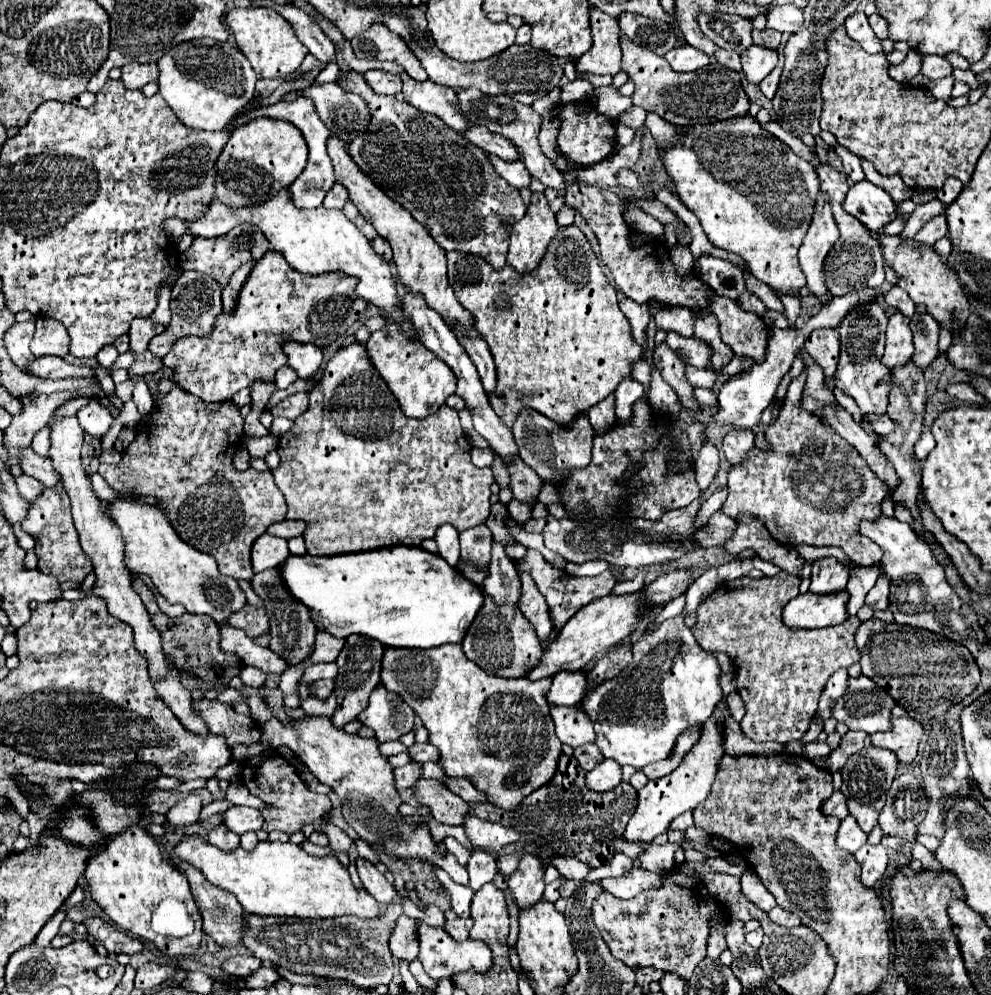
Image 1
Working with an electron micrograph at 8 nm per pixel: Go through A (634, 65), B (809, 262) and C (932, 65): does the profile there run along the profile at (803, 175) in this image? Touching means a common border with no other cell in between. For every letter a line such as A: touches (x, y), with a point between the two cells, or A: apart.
A: touches (693, 125)
B: touches (804, 238)
C: apart

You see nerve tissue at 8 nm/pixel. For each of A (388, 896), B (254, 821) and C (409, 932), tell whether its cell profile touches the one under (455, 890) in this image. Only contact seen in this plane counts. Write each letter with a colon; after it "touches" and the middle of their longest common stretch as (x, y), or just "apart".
A: apart
B: apart
C: apart

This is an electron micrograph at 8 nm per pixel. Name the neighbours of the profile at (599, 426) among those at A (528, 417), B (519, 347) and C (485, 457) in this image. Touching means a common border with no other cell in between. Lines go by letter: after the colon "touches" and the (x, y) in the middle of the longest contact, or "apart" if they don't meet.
A: touches (590, 423)
B: touches (599, 401)
C: apart

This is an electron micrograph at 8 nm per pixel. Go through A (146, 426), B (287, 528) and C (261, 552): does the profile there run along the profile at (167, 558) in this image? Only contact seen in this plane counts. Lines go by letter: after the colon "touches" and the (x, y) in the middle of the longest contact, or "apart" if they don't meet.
A: touches (192, 545)
B: apart
C: apart

